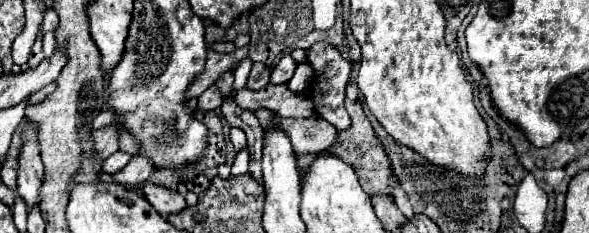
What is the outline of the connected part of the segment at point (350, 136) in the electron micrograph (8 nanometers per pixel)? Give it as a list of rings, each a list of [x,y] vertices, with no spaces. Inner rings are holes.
[[[345,98],[345,104],[347,104],[347,110],[349,110],[349,116],[351,116],[353,124],[351,124],[349,130],[343,130],[343,132],[339,134],[339,142],[337,142],[335,146],[331,146],[329,152],[333,152],[333,154],[339,156],[343,162],[347,162],[347,164],[351,164],[351,166],[355,168],[355,172],[357,172],[357,176],[359,176],[359,182],[361,182],[363,190],[365,190],[369,196],[373,196],[373,194],[377,194],[377,192],[393,192],[391,182],[389,182],[389,178],[393,176],[391,164],[389,164],[389,160],[387,160],[385,152],[383,152],[383,146],[379,144],[379,140],[377,140],[377,136],[375,136],[371,124],[369,124],[369,118],[367,118],[365,112],[363,112],[361,102],[359,102],[359,100],[349,100],[349,98]]]

